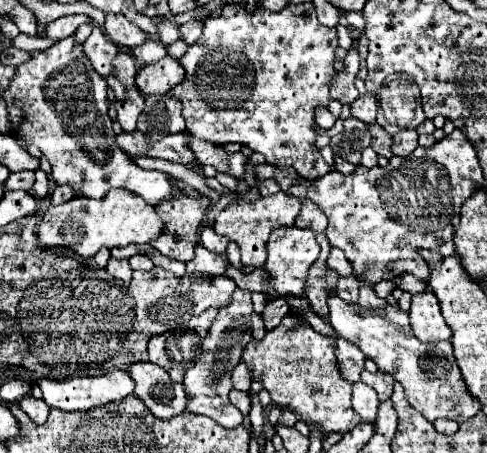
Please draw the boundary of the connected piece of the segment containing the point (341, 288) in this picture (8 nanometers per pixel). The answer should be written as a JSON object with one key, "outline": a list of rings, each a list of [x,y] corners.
{"outline":[[[355,276],[339,278],[339,282],[337,282],[337,294],[345,302],[357,302],[357,294],[359,294],[359,282],[357,282],[357,278]]]}

